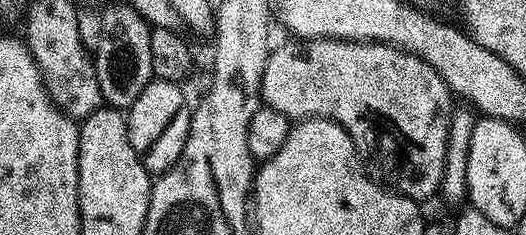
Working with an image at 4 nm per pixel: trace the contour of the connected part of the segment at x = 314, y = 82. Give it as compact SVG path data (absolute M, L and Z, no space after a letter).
M288 39L285 45L277 49L275 46L269 52L266 71L262 71L260 100L267 108L282 111L282 115L290 119L325 117L327 121L337 121L356 144L356 152L366 162L367 168L385 186L417 203L437 196L446 159L454 94L442 75L413 53L395 45L381 45L378 41Z

